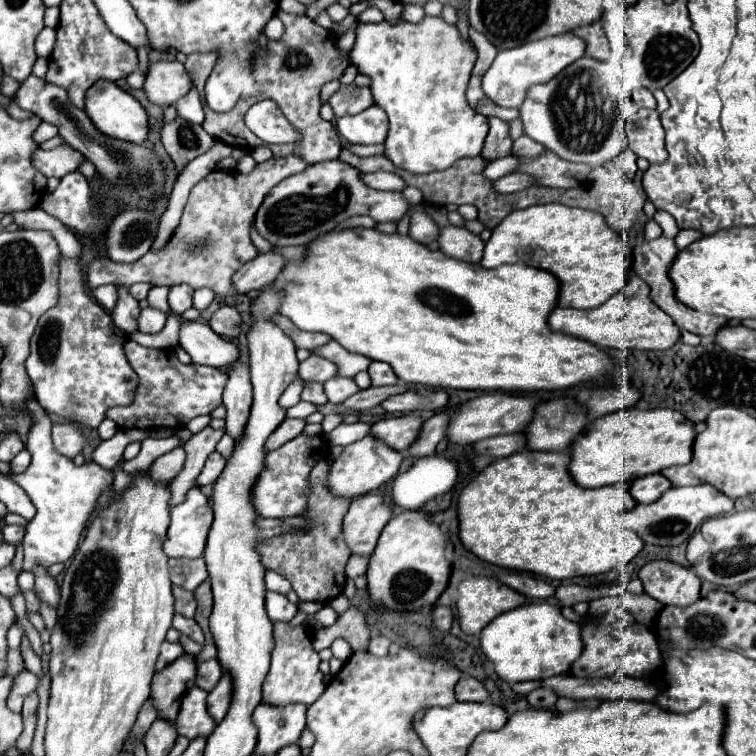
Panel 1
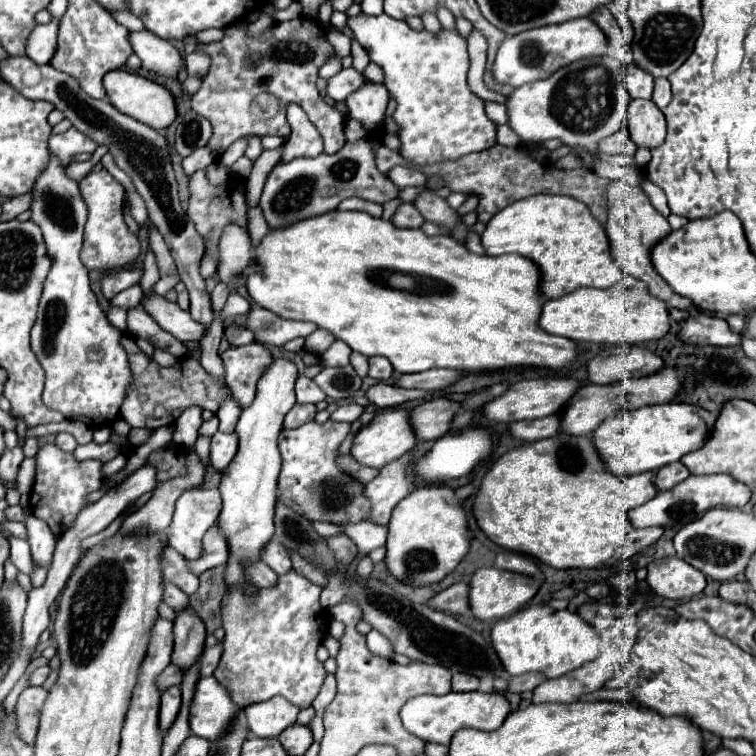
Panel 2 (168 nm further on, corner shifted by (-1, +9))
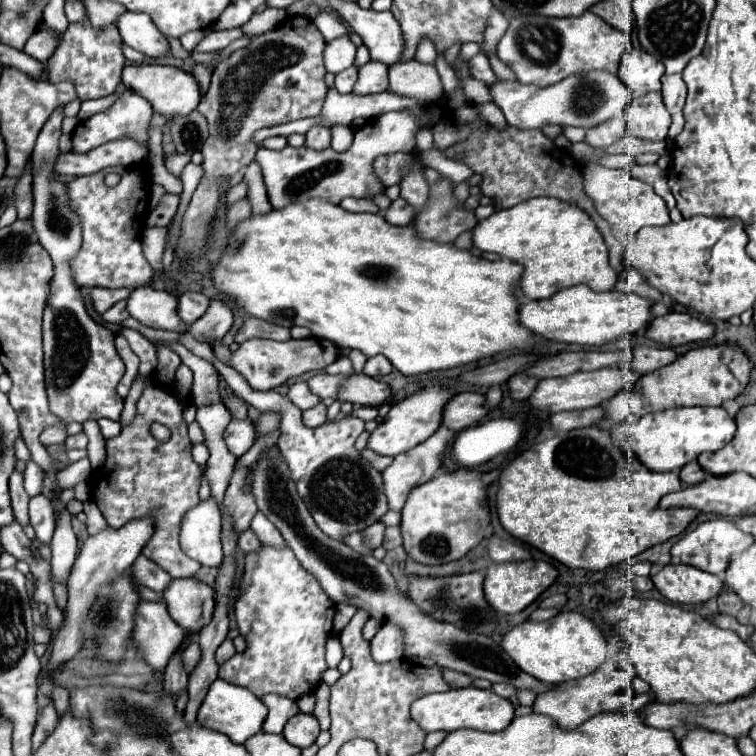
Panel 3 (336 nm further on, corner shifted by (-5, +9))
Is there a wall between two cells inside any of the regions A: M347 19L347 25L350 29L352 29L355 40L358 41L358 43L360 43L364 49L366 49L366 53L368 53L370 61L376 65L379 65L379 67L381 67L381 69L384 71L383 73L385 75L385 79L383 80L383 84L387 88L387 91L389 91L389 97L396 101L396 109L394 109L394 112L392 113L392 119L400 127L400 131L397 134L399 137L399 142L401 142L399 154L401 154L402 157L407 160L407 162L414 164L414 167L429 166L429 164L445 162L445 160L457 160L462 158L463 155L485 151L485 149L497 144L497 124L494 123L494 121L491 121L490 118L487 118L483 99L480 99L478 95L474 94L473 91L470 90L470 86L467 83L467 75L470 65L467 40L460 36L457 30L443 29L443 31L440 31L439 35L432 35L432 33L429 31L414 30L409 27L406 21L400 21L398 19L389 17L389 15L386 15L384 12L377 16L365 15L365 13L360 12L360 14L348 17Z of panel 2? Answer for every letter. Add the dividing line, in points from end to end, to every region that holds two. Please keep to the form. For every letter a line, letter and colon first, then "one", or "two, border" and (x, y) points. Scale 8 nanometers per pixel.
A: one

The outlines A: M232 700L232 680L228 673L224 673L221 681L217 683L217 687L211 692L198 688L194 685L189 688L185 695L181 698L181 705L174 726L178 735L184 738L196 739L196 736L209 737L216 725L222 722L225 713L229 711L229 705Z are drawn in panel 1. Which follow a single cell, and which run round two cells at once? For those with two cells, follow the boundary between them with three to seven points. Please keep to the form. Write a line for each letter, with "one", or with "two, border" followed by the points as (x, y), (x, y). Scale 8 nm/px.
A: two, border (208, 693), (205, 698), (206, 710), (216, 724)

